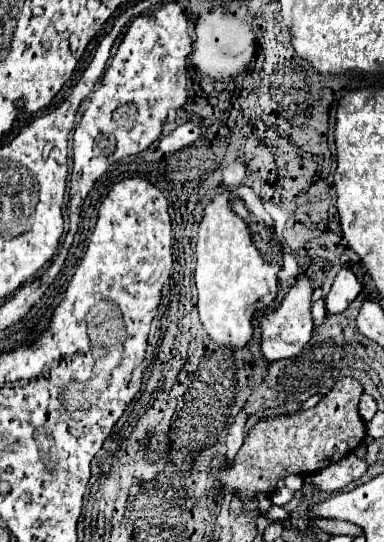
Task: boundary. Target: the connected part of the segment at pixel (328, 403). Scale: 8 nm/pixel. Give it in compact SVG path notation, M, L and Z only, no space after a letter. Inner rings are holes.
M341 377L315 407L259 421L249 431L233 467L223 467L219 471L219 485L223 487L223 491L233 489L241 495L241 499L251 499L257 491L273 493L279 479L285 479L291 473L303 477L313 475L319 469L349 455L365 439L365 423L357 411L361 393L363 387L357 379Z

